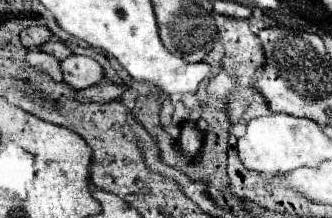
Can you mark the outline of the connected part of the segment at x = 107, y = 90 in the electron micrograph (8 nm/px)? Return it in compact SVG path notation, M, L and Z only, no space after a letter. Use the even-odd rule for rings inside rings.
M100 81L98 85L94 87L88 87L88 89L82 89L82 91L74 91L74 99L76 101L96 101L96 103L108 103L108 101L114 101L118 97L122 97L126 87L118 87L114 83L108 83L108 81Z

